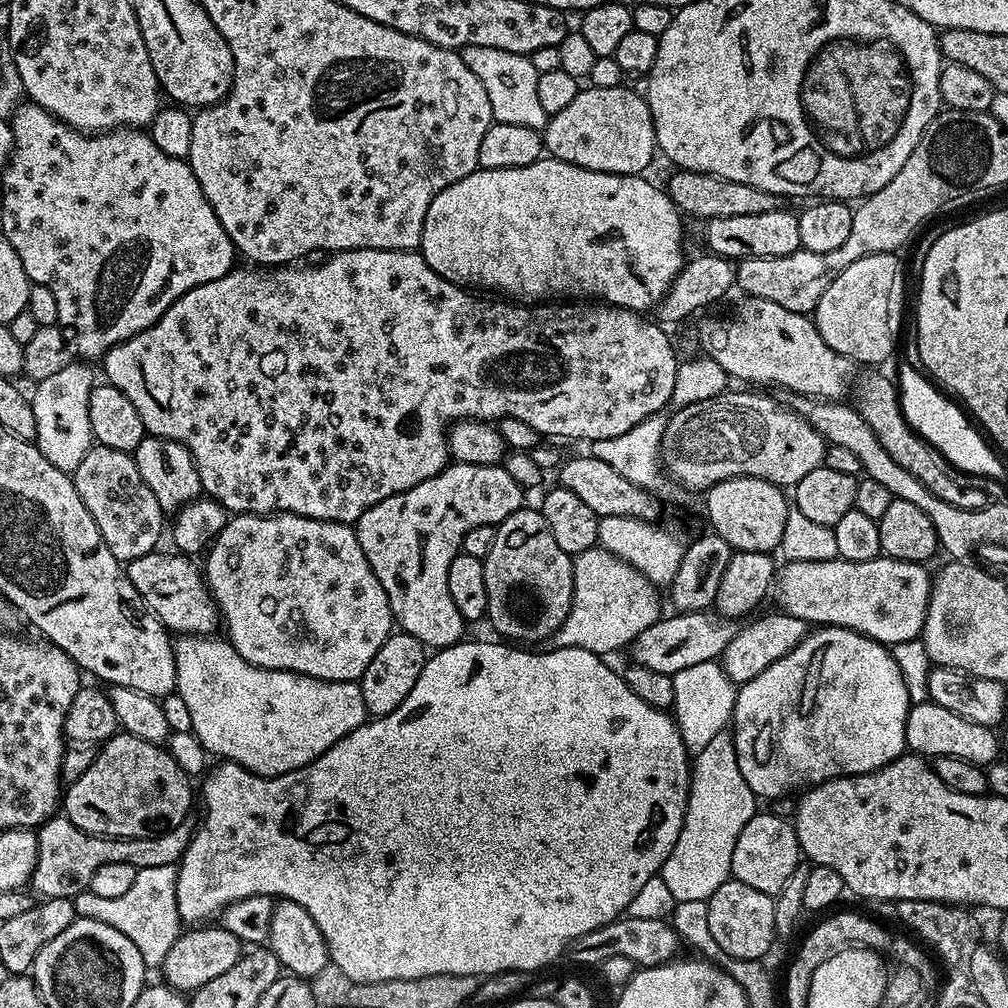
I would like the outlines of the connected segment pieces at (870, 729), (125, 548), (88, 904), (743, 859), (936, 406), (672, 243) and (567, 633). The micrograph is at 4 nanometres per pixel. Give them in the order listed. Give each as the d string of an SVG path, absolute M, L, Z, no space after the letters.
M820 626L809 631L807 638L798 642L798 646L790 650L790 654L766 666L766 670L762 670L758 678L750 678L750 682L739 685L736 705L730 721L730 731L738 754L738 770L742 770L742 778L746 778L746 786L750 786L750 790L757 798L764 799L765 796L765 801L771 802L777 800L779 796L791 796L801 790L815 788L817 784L827 780L836 780L840 776L861 776L878 770L905 755L904 720L908 716L910 699L908 700L908 692L904 689L904 672L896 665L895 658L888 652L891 651L885 645L878 643L877 640L871 640L868 636L863 636L860 632L849 628Z
M96 444L86 458L82 458L82 466L78 466L71 477L78 490L78 498L86 502L86 510L90 510L90 518L98 522L98 530L114 558L127 562L157 551L159 544L156 543L166 532L166 513L162 506L158 506L154 490L142 482L142 474L138 474L138 466L129 453Z
M150 866L137 869L134 883L119 898L100 898L98 894L82 891L73 897L79 919L98 920L121 930L142 955L145 967L161 967L182 931L182 921L177 913L177 870L178 866Z
M760 810L750 818L750 822L746 822L746 826L742 826L738 842L734 842L731 879L746 882L746 886L754 886L754 890L762 890L775 898L801 860L795 827L781 816L775 816L771 810Z
M910 364L902 365L898 370L898 395L903 416L924 440L932 446L956 469L973 476L986 477L1003 481L1006 468L997 451L975 426L969 415L951 398L948 397L927 375L924 375Z
M541 158L535 160L530 166L522 166L521 168L503 168L502 170L490 170L489 168L477 168L471 172L466 178L462 178L458 182L454 182L454 186L446 186L446 190L442 190L442 194L438 194L434 198L434 202L430 202L430 210L426 210L426 222L422 226L422 238L420 239L420 247L418 249L421 256L430 266L430 270L434 270L442 278L446 278L451 284L459 284L467 286L472 290L480 290L476 288L489 288L489 293L499 294L504 298L511 298L516 302L552 302L557 298L591 298L596 302L603 302L614 308L630 308L634 312L641 314L647 313L647 308L655 309L659 305L660 300L670 290L670 286L674 282L677 274L684 269L686 263L686 255L684 256L684 228L680 225L682 221L682 213L677 208L676 203L668 197L667 191L663 187L655 188L648 180L643 180L643 175L623 176L622 174L606 174L598 170L586 170L582 166L574 166L570 162L562 162L551 158Z
M602 547L579 552L572 561L574 598L566 622L550 638L552 648L581 648L597 654L627 649L646 630L661 619L657 585L634 566Z

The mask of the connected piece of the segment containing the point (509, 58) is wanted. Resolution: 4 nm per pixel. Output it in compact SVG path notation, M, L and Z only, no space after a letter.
M466 46L460 52L462 62L474 70L478 82L482 82L487 96L490 98L490 110L493 121L497 124L510 122L510 126L530 126L540 130L548 123L546 110L538 102L538 78L529 57L523 52L498 50L494 46Z

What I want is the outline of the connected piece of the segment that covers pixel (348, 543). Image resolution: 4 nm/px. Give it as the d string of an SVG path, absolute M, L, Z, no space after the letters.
M245 512L233 515L229 519L227 526L220 531L207 549L207 556L208 561L203 561L202 564L204 581L208 584L208 591L212 593L212 600L220 612L222 628L228 631L226 639L234 646L234 650L238 650L238 654L242 654L242 658L246 658L246 662L254 666L297 672L303 676L330 682L359 681L366 666L370 666L374 654L382 650L382 642L386 642L386 638L394 631L394 621L390 602L386 598L386 590L382 590L382 582L378 582L370 562L366 562L366 554L362 554L362 546L358 542L353 525L306 518L293 512L274 512L267 516L255 516L252 512Z

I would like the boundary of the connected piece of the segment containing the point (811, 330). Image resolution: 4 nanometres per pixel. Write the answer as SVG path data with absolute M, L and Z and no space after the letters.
M750 296L741 301L736 308L736 316L729 320L705 315L700 324L703 355L718 362L729 378L745 380L748 386L777 384L788 394L811 396L818 400L840 402L847 397L844 396L847 392L849 395L853 391L857 365L826 346L822 334L818 334L815 319L802 312L786 310L778 306L778 302L766 302L766 298Z

